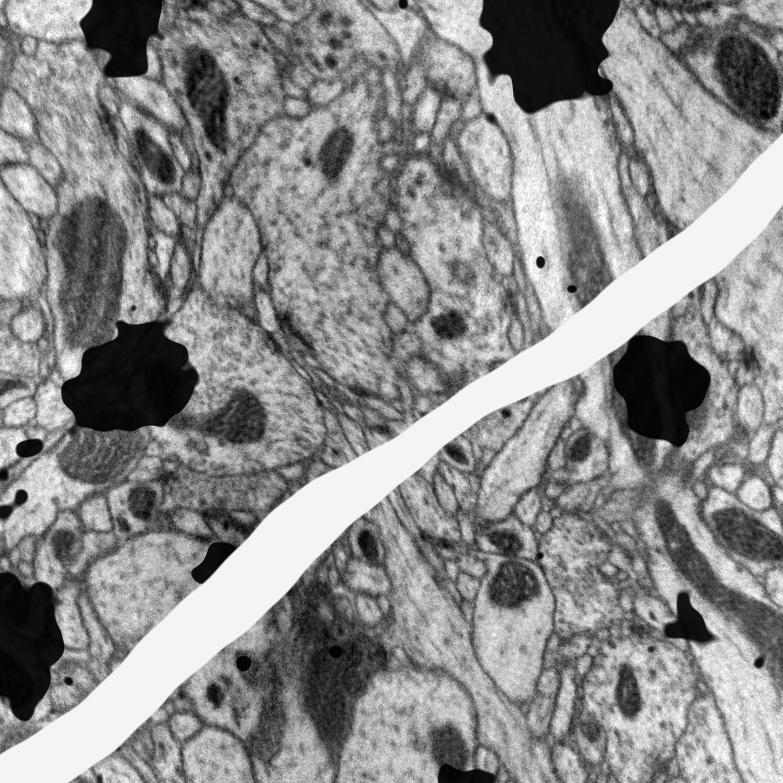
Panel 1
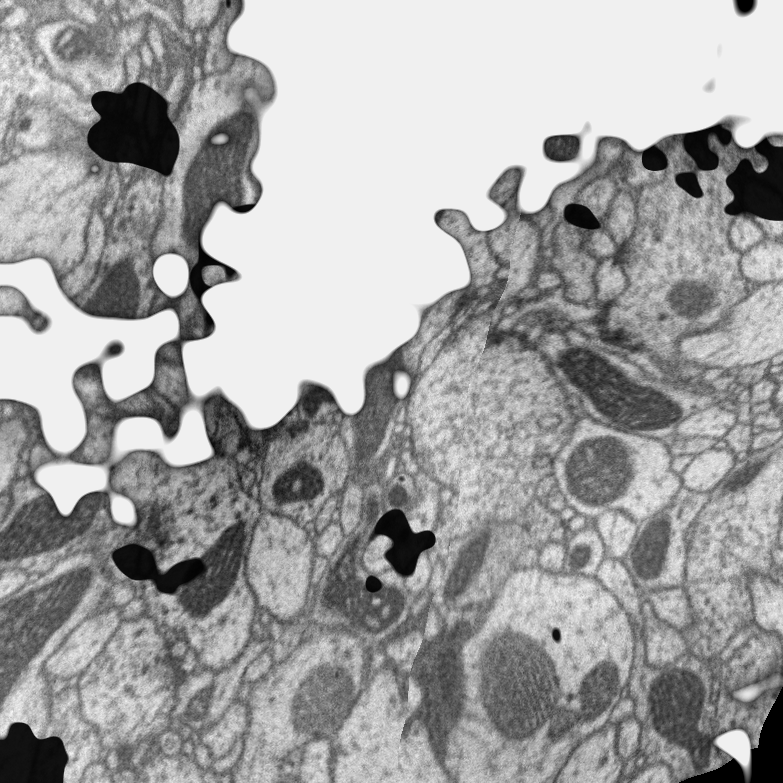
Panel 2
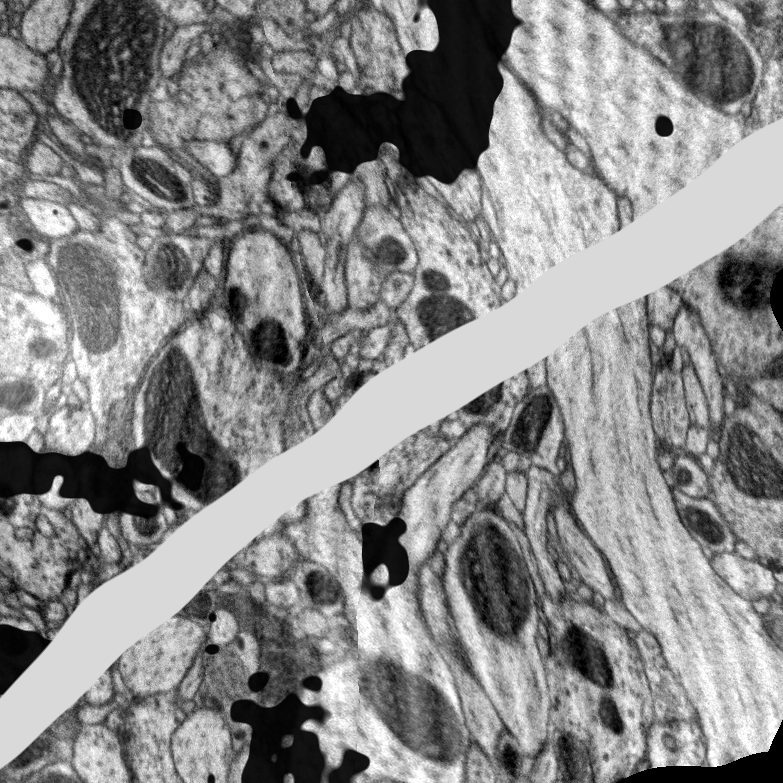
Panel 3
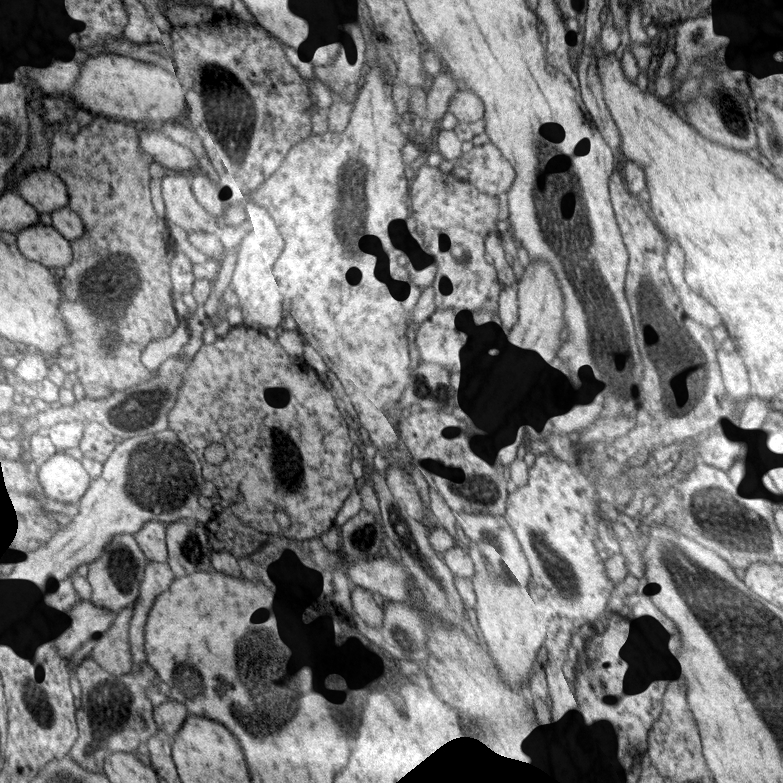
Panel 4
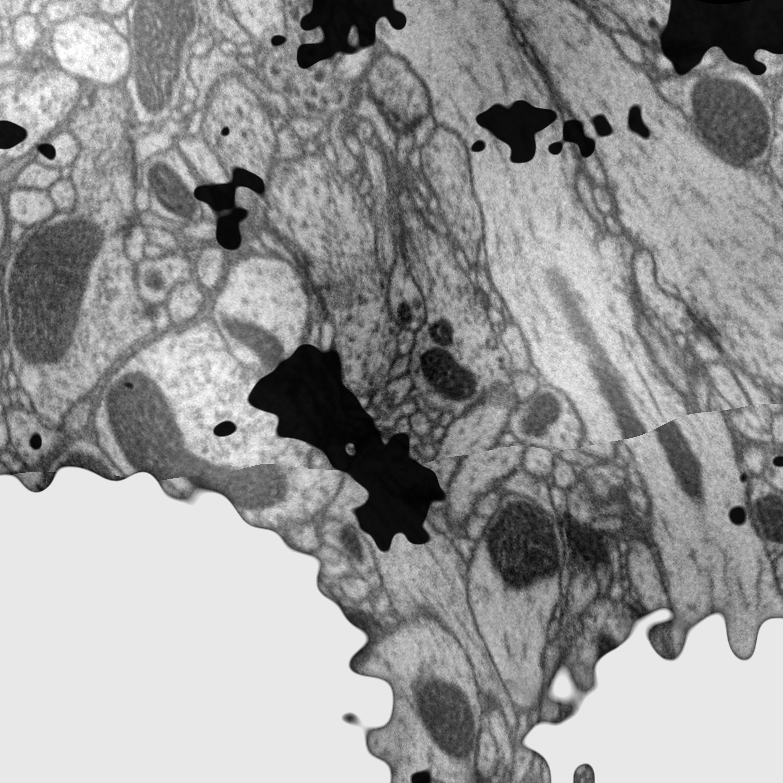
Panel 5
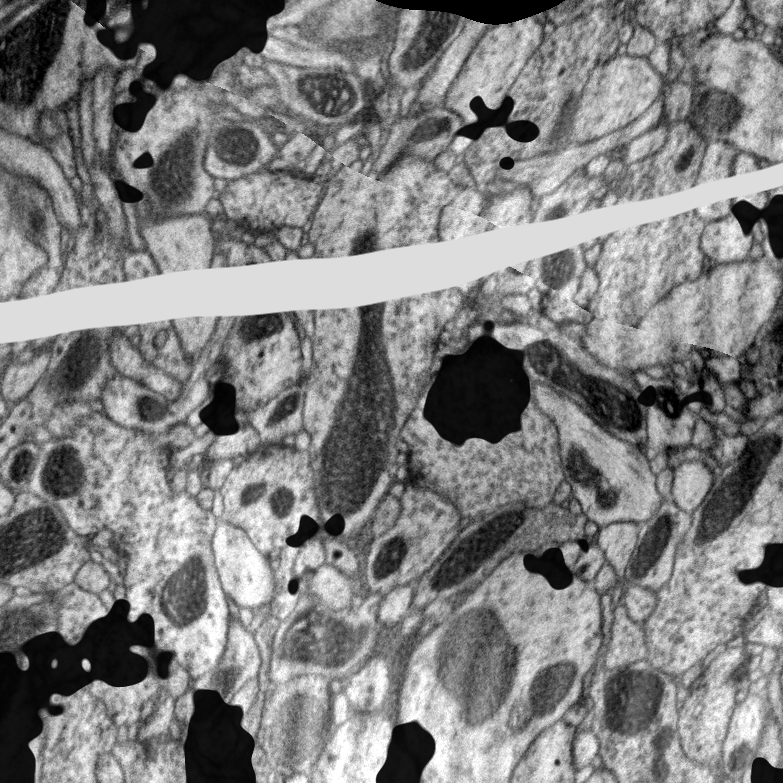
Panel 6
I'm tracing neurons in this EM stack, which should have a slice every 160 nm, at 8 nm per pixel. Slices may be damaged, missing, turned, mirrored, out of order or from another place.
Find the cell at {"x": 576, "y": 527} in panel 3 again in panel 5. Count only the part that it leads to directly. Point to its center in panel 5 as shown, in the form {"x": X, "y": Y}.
{"x": 641, "y": 566}

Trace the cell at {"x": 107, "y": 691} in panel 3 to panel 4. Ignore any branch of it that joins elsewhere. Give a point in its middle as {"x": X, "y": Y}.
{"x": 112, "y": 651}

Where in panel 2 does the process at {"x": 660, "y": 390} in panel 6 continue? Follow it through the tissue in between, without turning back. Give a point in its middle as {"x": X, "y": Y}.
{"x": 707, "y": 422}

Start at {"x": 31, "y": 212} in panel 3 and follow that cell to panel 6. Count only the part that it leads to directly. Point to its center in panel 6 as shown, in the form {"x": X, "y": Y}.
{"x": 725, "y": 239}

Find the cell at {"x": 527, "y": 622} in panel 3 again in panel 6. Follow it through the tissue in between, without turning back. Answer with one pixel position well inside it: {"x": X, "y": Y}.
{"x": 245, "y": 576}

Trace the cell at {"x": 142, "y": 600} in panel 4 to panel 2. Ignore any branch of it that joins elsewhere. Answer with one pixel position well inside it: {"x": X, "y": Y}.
{"x": 614, "y": 577}

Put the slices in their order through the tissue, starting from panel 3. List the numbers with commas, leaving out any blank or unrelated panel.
3, 5, 1, 4, 2, 6

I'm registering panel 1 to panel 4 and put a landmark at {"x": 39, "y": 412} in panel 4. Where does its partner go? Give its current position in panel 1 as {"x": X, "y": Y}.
{"x": 15, "y": 386}

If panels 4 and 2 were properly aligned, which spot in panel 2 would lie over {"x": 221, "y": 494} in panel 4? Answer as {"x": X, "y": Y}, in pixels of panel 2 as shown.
{"x": 545, "y": 488}

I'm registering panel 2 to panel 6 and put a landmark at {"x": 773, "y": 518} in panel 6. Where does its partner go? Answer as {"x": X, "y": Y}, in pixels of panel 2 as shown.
{"x": 774, "y": 498}

